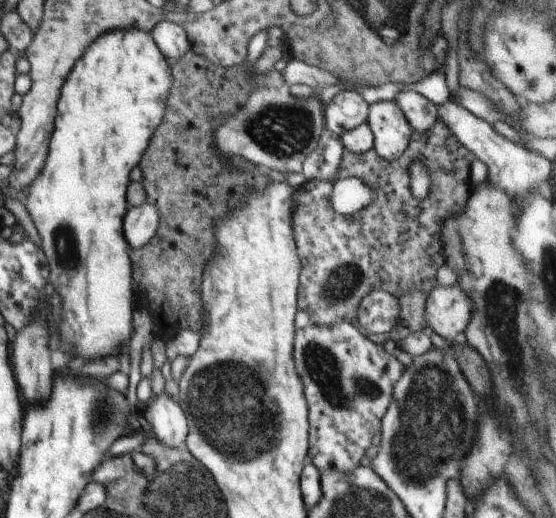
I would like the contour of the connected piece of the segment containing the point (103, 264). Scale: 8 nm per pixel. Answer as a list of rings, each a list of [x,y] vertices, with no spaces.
[[[129,27],[129,30],[121,30],[115,29],[113,32],[109,31],[109,34],[100,34],[101,38],[97,38],[97,42],[93,42],[93,46],[89,46],[89,50],[85,49],[85,54],[83,54],[83,58],[79,58],[77,62],[73,65],[72,71],[68,74],[68,77],[65,79],[65,86],[63,86],[63,90],[61,90],[61,98],[59,98],[59,102],[57,103],[57,120],[55,120],[55,132],[53,132],[53,138],[51,138],[51,148],[49,148],[49,156],[47,156],[47,164],[45,164],[45,170],[41,172],[41,176],[34,179],[34,181],[26,188],[23,196],[25,196],[25,200],[23,200],[23,204],[25,204],[25,208],[29,210],[29,214],[31,214],[31,218],[33,218],[33,222],[35,222],[35,226],[37,226],[37,230],[39,230],[39,234],[41,234],[41,240],[43,240],[43,250],[45,250],[45,256],[47,256],[47,260],[49,260],[49,266],[51,266],[51,282],[53,282],[53,286],[55,286],[55,290],[61,294],[61,298],[63,298],[63,322],[61,322],[61,336],[63,336],[63,340],[75,350],[75,354],[77,356],[83,356],[85,360],[93,360],[93,358],[99,358],[101,354],[103,354],[103,350],[109,350],[109,348],[117,348],[117,350],[121,350],[123,346],[125,346],[125,352],[127,352],[127,346],[129,346],[129,340],[134,334],[133,329],[133,318],[132,318],[132,289],[131,282],[132,279],[132,264],[131,259],[129,258],[130,246],[128,245],[127,240],[125,240],[125,236],[123,236],[123,217],[125,213],[128,211],[129,206],[127,202],[126,192],[128,189],[128,184],[130,183],[130,174],[133,168],[139,166],[142,156],[144,152],[147,150],[148,146],[151,144],[153,133],[157,130],[157,127],[161,124],[165,114],[166,108],[168,106],[168,98],[170,96],[170,91],[173,86],[173,75],[172,75],[172,63],[167,60],[166,56],[160,52],[159,47],[156,45],[155,39],[152,37],[151,33],[140,31],[135,27]]]

